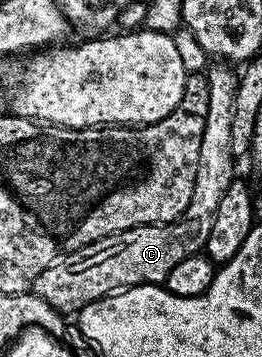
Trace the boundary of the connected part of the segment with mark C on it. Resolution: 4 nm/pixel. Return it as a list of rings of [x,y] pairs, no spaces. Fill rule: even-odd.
[[[226,61],[211,64],[204,71],[208,81],[208,118],[204,121],[204,137],[200,139],[200,165],[196,165],[196,185],[188,209],[184,209],[181,217],[172,223],[133,227],[109,235],[73,251],[71,255],[62,256],[57,263],[44,269],[44,273],[36,277],[33,294],[48,301],[48,305],[60,313],[77,313],[92,301],[128,287],[139,287],[142,283],[165,284],[168,273],[172,273],[179,261],[197,255],[205,248],[216,208],[236,177],[236,156],[232,153],[232,105],[236,102],[239,72]]]

